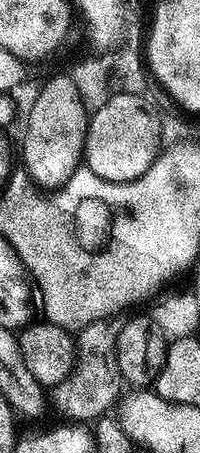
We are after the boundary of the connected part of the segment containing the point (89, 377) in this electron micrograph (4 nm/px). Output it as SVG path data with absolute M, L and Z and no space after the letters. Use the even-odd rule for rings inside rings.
M113 317L99 323L87 323L75 336L76 363L68 376L50 391L51 406L53 403L57 413L65 415L65 420L96 421L107 416L121 398L122 380L116 369L116 342L121 326L121 320Z

